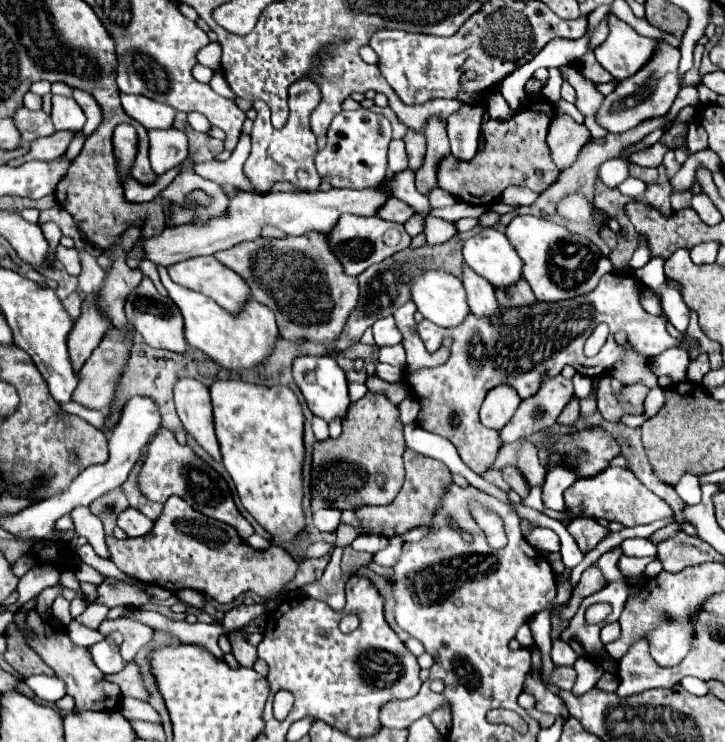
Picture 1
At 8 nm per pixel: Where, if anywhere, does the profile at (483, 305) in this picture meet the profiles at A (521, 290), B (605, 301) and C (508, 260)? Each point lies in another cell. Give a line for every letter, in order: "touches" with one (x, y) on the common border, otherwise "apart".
A: touches (497, 299)
B: touches (485, 317)
C: touches (481, 276)

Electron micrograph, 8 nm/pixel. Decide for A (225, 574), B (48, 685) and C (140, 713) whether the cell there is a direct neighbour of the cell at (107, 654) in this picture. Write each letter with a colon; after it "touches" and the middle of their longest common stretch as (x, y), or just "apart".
A: apart
B: apart
C: apart

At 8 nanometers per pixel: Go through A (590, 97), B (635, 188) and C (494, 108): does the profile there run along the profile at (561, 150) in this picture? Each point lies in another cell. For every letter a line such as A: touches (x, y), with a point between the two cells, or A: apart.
A: touches (587, 128)
B: apart
C: apart

